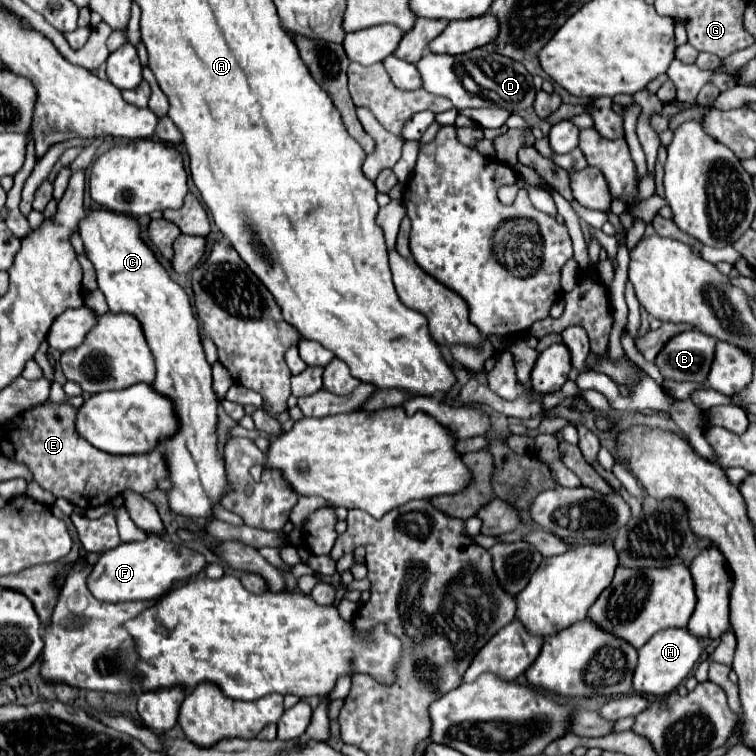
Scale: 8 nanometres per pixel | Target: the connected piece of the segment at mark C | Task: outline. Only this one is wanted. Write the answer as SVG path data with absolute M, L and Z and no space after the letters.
M90 209L86 217L80 219L78 229L110 311L130 313L142 323L148 347L152 347L156 359L156 381L152 387L174 401L180 419L180 431L174 439L160 443L170 467L170 509L186 517L208 517L212 515L212 505L226 491L226 471L224 459L216 449L218 397L212 391L212 373L202 351L200 329L192 315L190 299L184 289L170 279L168 271L142 239L136 217L110 209Z

